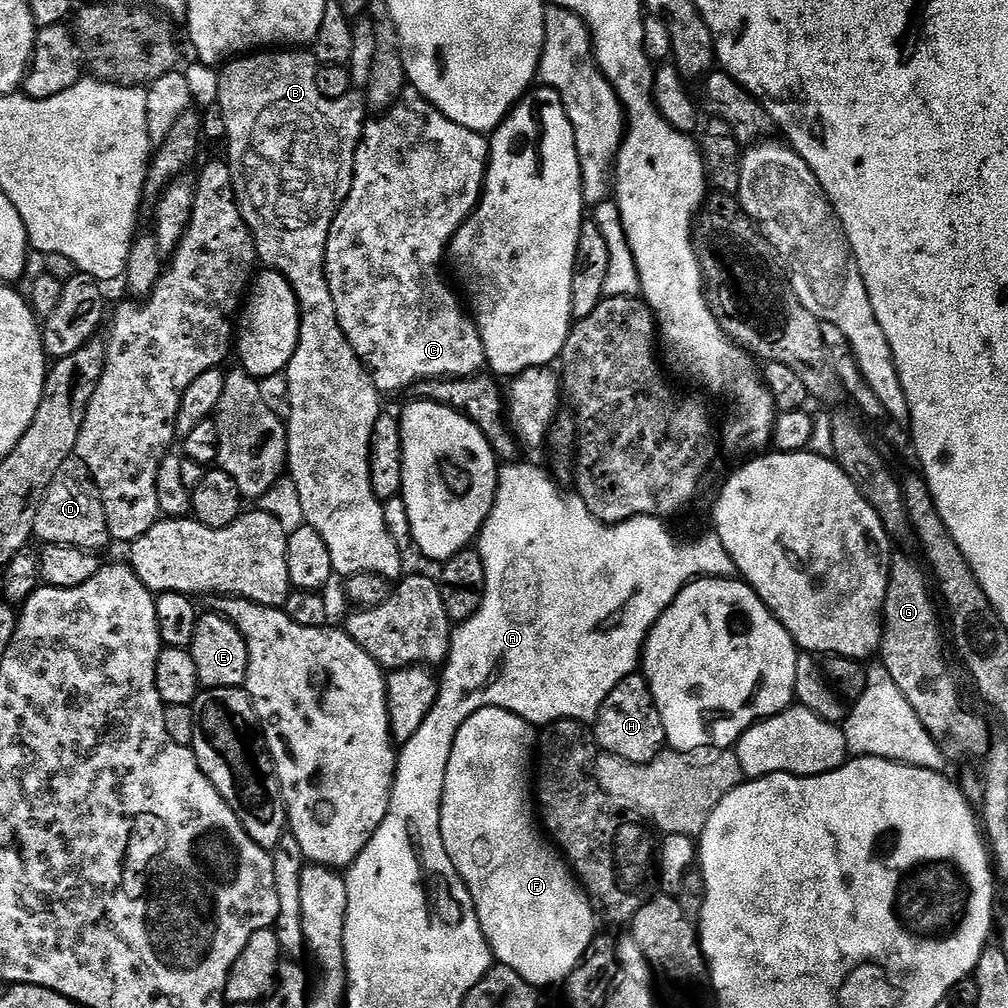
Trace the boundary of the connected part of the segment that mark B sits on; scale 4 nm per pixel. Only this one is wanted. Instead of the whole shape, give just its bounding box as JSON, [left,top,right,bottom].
[219,50,405,582]

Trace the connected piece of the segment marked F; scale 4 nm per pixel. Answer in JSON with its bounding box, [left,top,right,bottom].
[440,708,598,990]

